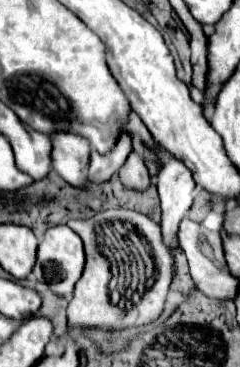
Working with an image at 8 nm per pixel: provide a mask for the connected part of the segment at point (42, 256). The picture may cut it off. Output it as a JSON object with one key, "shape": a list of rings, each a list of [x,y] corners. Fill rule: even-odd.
{"shape":[[[53,226],[45,232],[37,248],[37,264],[33,274],[49,284],[55,294],[71,296],[85,264],[83,242],[69,226]]]}

